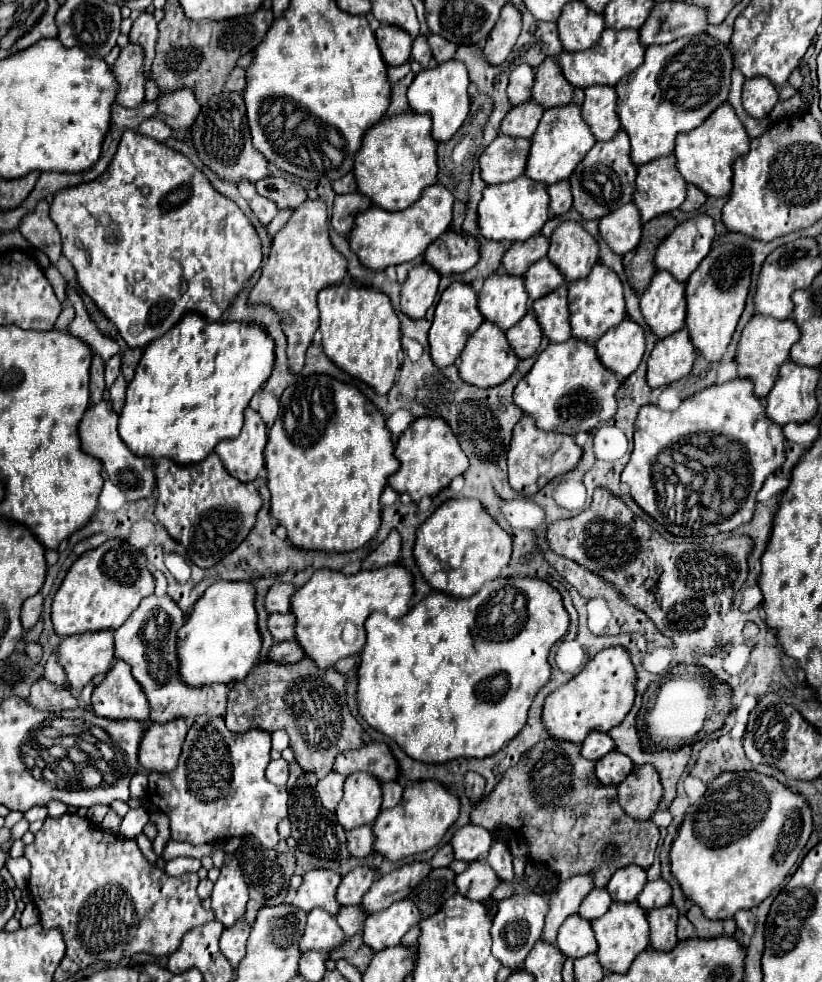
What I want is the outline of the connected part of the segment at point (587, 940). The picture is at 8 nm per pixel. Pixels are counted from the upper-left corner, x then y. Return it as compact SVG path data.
M569 915L569 919L565 919L565 923L559 927L557 947L565 957L579 959L589 953L595 953L599 945L591 923L581 915Z

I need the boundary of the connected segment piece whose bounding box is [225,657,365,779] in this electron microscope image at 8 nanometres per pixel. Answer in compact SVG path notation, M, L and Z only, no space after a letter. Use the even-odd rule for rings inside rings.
M311 657L301 659L293 665L275 661L259 663L245 681L231 685L227 695L225 723L235 733L249 729L265 729L269 733L281 729L291 739L295 763L321 779L333 769L339 753L359 749L365 745L363 727L351 715L347 707L347 679L333 667L319 669ZM303 709L303 711L301 711ZM303 717L303 731L301 731Z

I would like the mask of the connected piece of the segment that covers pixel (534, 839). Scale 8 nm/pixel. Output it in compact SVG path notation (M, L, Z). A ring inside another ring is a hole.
M547 737L533 745L529 751L525 751L517 765L513 765L509 771L505 771L499 785L493 789L493 795L489 793L483 797L471 811L471 823L475 825L495 825L495 821L521 821L519 833L529 841L531 845L531 859L539 861L553 871L559 873L559 877L567 879L569 875L579 875L583 871L597 871L597 887L605 887L611 875L625 865L641 865L649 867L653 863L653 855L659 841L659 829L657 825L647 821L637 821L629 817L619 801L617 801L617 787L613 785L601 785L595 777L595 761L589 761L581 755L581 745L571 741L561 741ZM615 843L619 847L619 855L613 863L605 865L605 869L597 867L597 855L605 849L605 845Z

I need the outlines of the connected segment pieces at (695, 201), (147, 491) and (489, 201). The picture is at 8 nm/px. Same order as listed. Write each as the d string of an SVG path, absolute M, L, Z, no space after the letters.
M689 185L687 187L687 199L683 201L683 205L679 209L685 213L691 213L691 211L697 211L705 201L707 201L707 195L701 189L697 189L695 185Z
M101 401L97 405L91 405L79 425L79 437L81 437L81 447L85 453L97 457L103 461L103 469L107 473L107 477L125 493L127 501L139 501L145 497L153 495L155 489L155 465L153 459L149 457L139 457L135 453L129 451L129 447L121 441L119 437L119 415L115 411L111 411L107 401Z
M523 175L515 181L487 185L483 189L483 199L479 203L479 227L481 235L485 235L487 239L511 243L525 241L537 235L547 219L549 219L549 193L545 183L533 183L533 179Z

